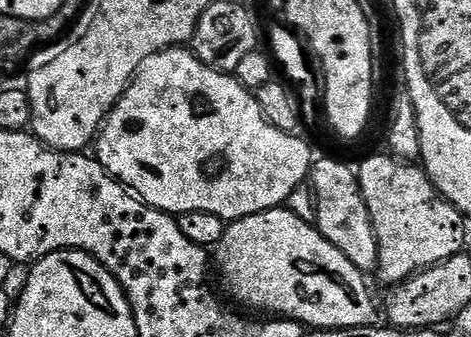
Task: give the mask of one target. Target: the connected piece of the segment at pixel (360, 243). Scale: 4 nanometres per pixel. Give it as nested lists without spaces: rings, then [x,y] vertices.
[[[318,157],[309,171],[307,182],[313,192],[313,203],[317,213],[315,225],[318,232],[328,242],[335,244],[335,248],[339,248],[339,252],[343,252],[343,256],[347,256],[347,260],[355,264],[355,268],[363,272],[376,271],[377,241],[356,169],[337,158]]]

